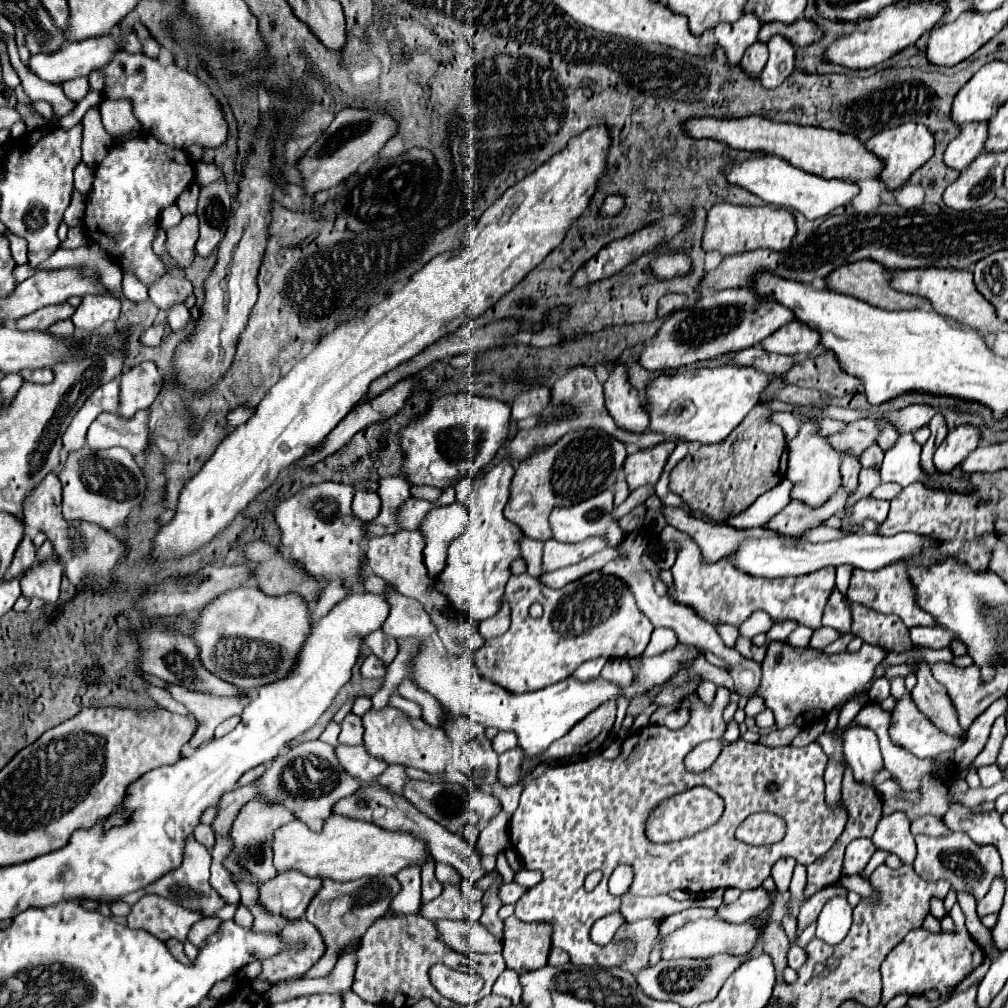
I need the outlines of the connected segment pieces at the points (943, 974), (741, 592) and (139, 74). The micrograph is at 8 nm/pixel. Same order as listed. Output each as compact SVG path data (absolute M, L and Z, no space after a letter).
M958 904L950 910L950 916L956 924L954 932L928 932L924 928L914 928L898 946L892 948L882 962L882 1004L898 994L920 996L932 988L938 990L940 996L946 996L984 962L984 950L968 934L964 924L966 918Z
M666 526L660 532L660 538L666 542L676 544L678 556L672 570L674 584L676 584L676 602L688 604L692 608L698 608L700 616L704 616L708 622L726 622L732 626L742 624L752 612L764 610L768 612L774 620L798 620L804 626L810 628L820 628L822 620L822 610L826 606L826 600L834 588L834 578L836 578L836 568L826 566L816 572L804 574L804 576L788 576L788 578L758 578L752 574L746 574L738 570L728 556L720 558L714 564L706 564L699 556L699 547L694 540L674 528Z
M120 50L114 60L102 68L102 72L106 74L102 96L114 100L130 98L134 116L140 120L144 132L164 140L164 144L186 150L190 144L218 148L226 142L228 122L222 114L220 102L194 74L178 68L176 64L162 66L158 60L148 58L146 54L128 54L126 50Z

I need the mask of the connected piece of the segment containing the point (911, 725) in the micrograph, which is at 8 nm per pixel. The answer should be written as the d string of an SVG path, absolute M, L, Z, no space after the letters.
M896 676L890 680L892 684L892 696L898 700L896 708L894 708L894 720L892 720L892 726L890 726L890 736L892 736L892 742L894 744L900 744L908 750L912 750L912 754L920 756L920 758L936 758L944 752L954 752L958 746L962 746L966 742L966 736L950 736L946 732L942 732L940 728L936 728L918 708L916 704L912 702L910 694L906 692L904 688L904 678L902 676Z

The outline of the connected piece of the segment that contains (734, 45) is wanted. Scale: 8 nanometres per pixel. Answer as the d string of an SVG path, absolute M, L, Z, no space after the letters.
M742 12L742 16L736 22L732 22L732 24L722 22L714 28L716 42L718 42L718 46L724 48L730 64L740 62L744 48L748 48L748 44L756 42L760 28L762 28L762 22L754 12Z

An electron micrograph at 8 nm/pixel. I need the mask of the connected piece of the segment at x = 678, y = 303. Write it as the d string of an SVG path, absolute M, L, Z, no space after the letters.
M666 294L666 296L662 296L660 302L658 302L658 316L664 316L664 314L668 314L672 310L682 308L684 302L686 302L684 294Z

